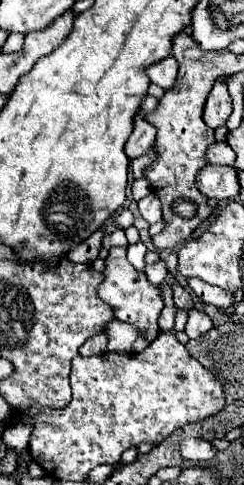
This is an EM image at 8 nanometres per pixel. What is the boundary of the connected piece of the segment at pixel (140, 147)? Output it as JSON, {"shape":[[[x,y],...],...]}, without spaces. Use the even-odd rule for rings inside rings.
{"shape":[[[141,115],[135,117],[135,127],[133,127],[133,133],[125,145],[125,155],[129,159],[137,159],[141,155],[147,155],[151,153],[153,149],[153,143],[155,143],[155,127],[149,125]]]}

